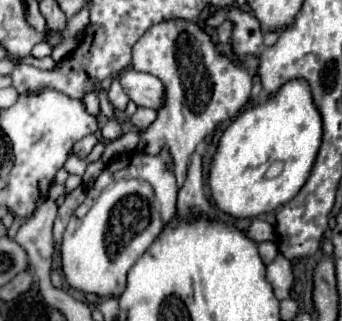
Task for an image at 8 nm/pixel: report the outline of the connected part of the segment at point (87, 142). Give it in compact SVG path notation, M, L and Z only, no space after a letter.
M86 136L84 140L80 140L80 142L74 146L74 154L86 160L86 156L90 154L90 150L92 150L94 144L97 144L98 142L99 140L96 136Z

